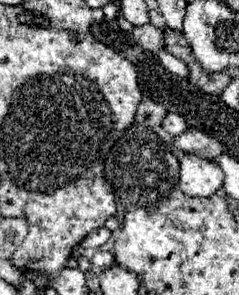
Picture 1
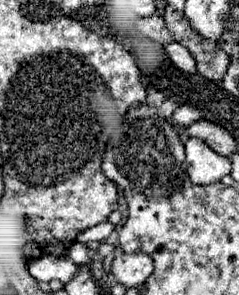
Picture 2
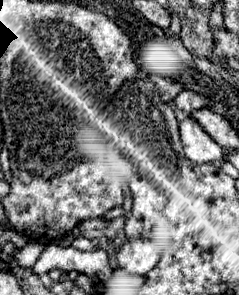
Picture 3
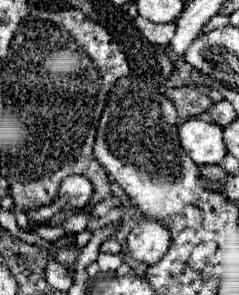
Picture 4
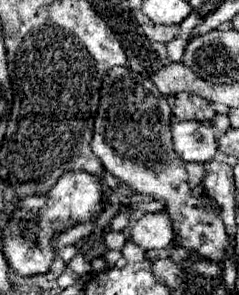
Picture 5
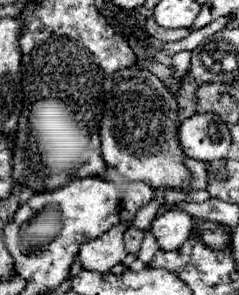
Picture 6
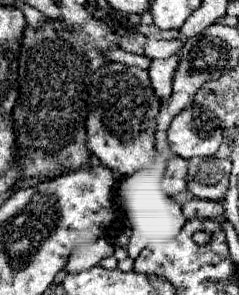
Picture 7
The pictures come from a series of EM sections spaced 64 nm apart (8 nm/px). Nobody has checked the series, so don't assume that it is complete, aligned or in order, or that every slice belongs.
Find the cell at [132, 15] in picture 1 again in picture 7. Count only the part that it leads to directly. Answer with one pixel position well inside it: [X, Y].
[169, 11]

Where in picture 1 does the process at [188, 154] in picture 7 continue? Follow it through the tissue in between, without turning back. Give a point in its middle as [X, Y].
[199, 177]

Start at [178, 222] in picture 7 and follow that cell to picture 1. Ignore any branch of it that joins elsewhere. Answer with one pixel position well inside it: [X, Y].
[121, 289]

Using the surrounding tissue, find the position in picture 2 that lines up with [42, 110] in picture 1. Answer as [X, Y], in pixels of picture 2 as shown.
[45, 101]

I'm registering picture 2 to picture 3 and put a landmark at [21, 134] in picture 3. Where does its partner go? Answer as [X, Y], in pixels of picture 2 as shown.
[16, 146]

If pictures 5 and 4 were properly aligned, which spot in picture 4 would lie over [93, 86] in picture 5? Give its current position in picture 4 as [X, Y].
[95, 89]

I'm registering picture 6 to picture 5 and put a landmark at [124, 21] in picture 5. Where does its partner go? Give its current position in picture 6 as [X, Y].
[131, 27]

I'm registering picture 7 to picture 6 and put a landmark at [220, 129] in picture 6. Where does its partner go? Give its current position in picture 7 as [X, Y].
[210, 128]

